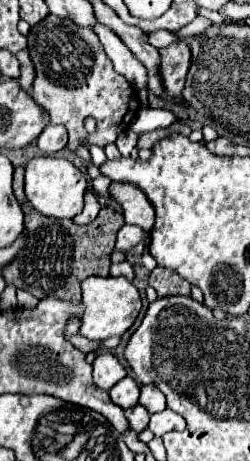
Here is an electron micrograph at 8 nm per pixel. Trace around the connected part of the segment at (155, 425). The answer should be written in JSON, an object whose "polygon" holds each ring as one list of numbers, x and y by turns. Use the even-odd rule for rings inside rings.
{"polygon":[[163,410,163,412,157,412,157,414,151,414,151,422,149,422,149,430,155,434,155,436,163,436,171,430,185,430,185,420,183,416,175,414,173,410]]}

